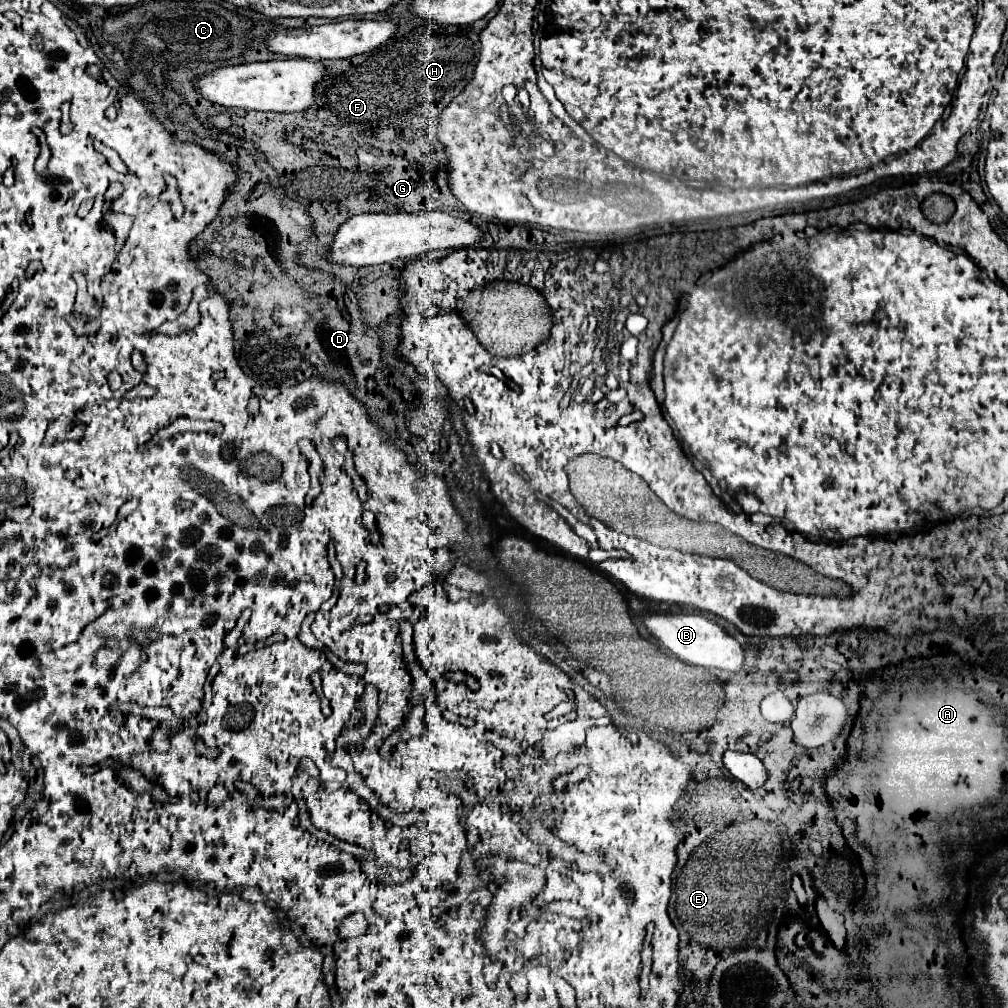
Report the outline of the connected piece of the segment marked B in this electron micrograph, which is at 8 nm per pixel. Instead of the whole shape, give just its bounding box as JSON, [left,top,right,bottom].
[644,614,744,674]

